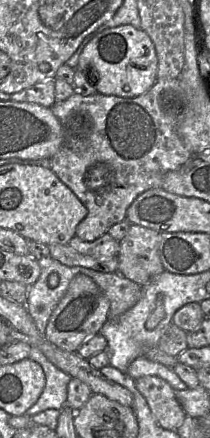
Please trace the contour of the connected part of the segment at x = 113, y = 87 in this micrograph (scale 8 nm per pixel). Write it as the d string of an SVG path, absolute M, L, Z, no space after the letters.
M132 25L106 29L94 36L79 56L78 66L98 93L133 98L147 92L157 80L158 58L150 36Z

